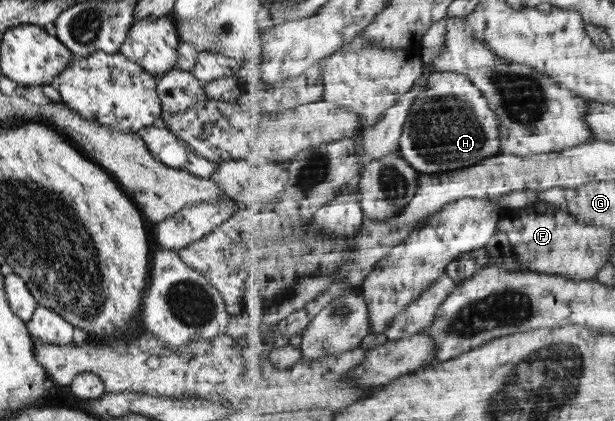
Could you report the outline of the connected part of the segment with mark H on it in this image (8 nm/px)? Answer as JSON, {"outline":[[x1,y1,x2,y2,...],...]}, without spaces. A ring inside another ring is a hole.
{"outline":[[458,72,433,73,429,78,429,88,417,96,404,132,400,140,400,153,420,174,433,174,458,169,467,170,482,163,483,160,499,156,501,151,501,126,498,114,492,110,487,97,481,93,468,76]]}

